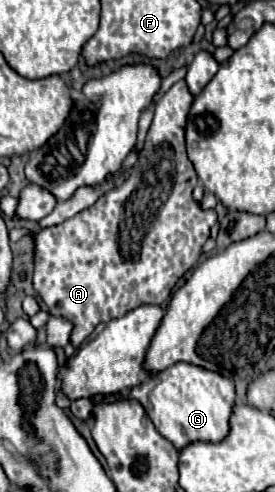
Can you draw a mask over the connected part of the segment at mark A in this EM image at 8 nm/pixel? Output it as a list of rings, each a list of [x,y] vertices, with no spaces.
[[[185,80],[173,84],[155,106],[155,116],[149,126],[145,146],[135,164],[137,172],[131,172],[119,188],[111,188],[93,206],[81,210],[63,224],[41,228],[33,234],[33,288],[53,316],[61,316],[73,324],[69,338],[73,348],[79,348],[101,322],[121,318],[141,304],[167,302],[173,286],[189,268],[197,264],[203,252],[209,230],[217,222],[217,212],[203,210],[191,196],[193,188],[197,186],[197,172],[185,152],[185,122],[191,102],[193,96],[189,94]]]

